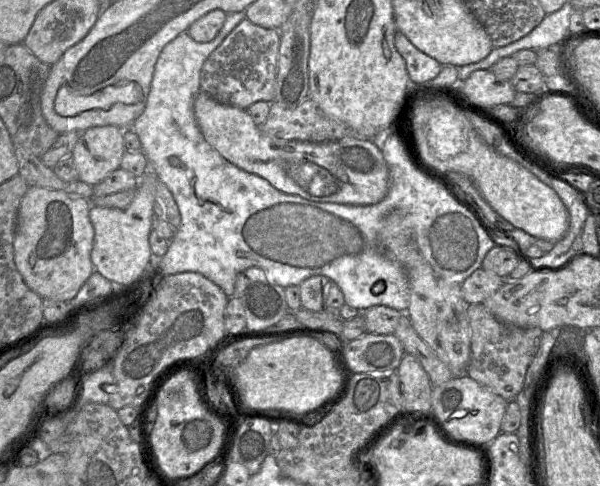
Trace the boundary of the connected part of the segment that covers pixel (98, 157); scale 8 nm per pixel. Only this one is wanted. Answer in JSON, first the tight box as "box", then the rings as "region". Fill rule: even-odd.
{"box":[71,125,124,186],"region":[[[106,125],[81,133],[71,156],[80,181],[94,186],[120,167],[124,153],[124,129]]]}

